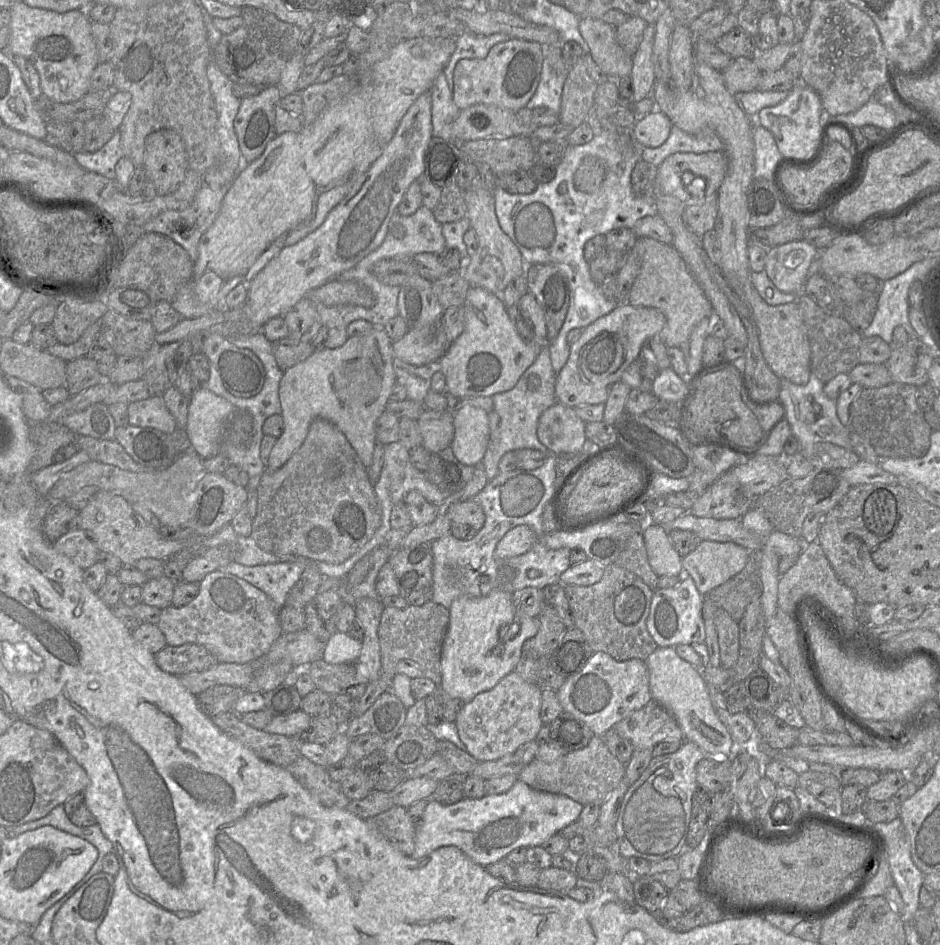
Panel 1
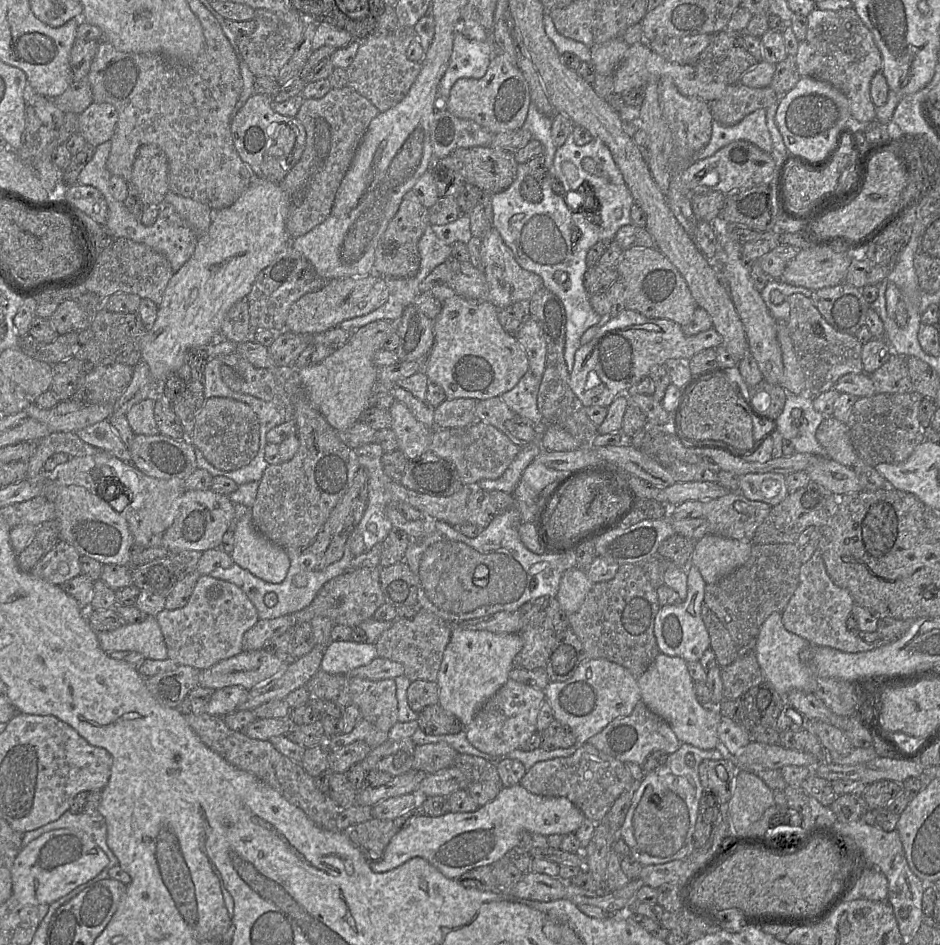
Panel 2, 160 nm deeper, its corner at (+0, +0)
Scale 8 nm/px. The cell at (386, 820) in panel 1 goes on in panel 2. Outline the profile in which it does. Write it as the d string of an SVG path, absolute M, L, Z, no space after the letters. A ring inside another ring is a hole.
M370 819L343 830L368 862L382 858L392 837L398 832L393 820Z

